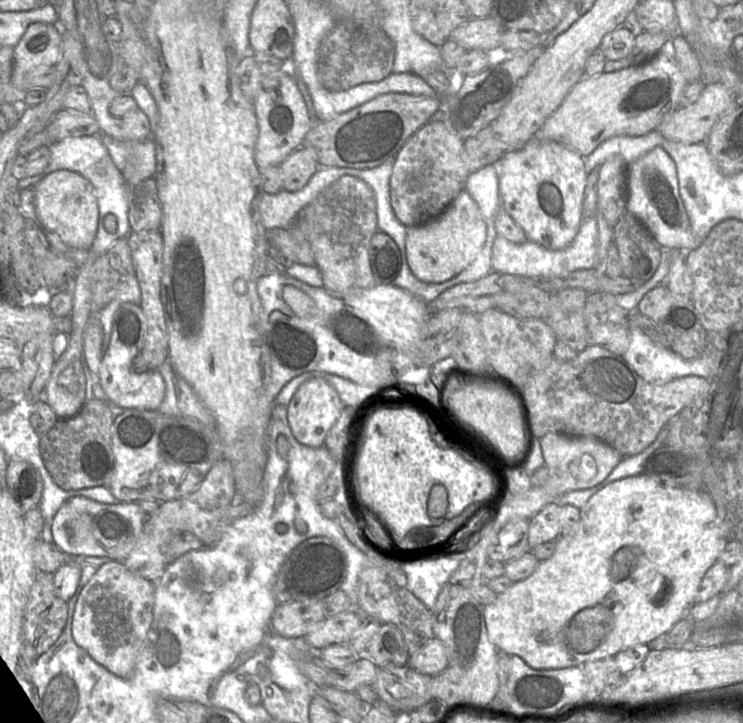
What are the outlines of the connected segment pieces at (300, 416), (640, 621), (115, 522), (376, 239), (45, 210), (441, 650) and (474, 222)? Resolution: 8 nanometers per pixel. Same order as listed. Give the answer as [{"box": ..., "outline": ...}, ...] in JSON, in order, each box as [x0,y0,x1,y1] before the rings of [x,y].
[{"box":[287,377,344,447],"outline":[[[322,377],[302,383],[287,405],[287,418],[295,439],[308,447],[324,446],[329,430],[342,413],[344,404],[336,390]]]},{"box":[484,474,727,670],"outline":[[[646,474],[630,476],[614,481],[595,493],[580,509],[577,527],[567,535],[560,535],[556,540],[553,555],[540,561],[536,570],[526,579],[513,583],[510,588],[497,594],[496,600],[485,606],[484,617],[490,641],[499,651],[517,655],[527,665],[536,670],[555,670],[568,667],[582,667],[585,663],[614,657],[638,644],[647,644],[662,634],[666,634],[689,608],[695,603],[695,597],[702,579],[708,569],[717,561],[726,543],[727,526],[724,524],[713,498],[713,494],[702,494],[686,488],[665,486],[656,478]]]},{"box":[52,496,143,561],"outline":[[[75,496],[62,504],[52,519],[52,541],[72,556],[102,556],[123,561],[135,547],[143,528],[143,516],[137,502],[102,503]]]},{"box":[369,230,401,284],"outline":[[[377,230],[369,245],[370,266],[377,284],[391,284],[400,272],[401,254],[395,241]]]},{"box":[34,170,99,249],"outline":[[[58,170],[48,174],[34,187],[35,206],[44,228],[56,233],[68,246],[89,249],[96,237],[99,208],[91,182],[77,172]]]},{"box":[408,637,449,676],"outline":[[[433,637],[410,654],[408,665],[419,673],[436,676],[449,666],[447,648],[441,640]]]},{"box":[406,189,486,283],"outline":[[[464,189],[437,218],[407,227],[406,253],[413,275],[426,283],[445,282],[466,268],[479,254],[486,240],[486,224],[470,194]]]}]

